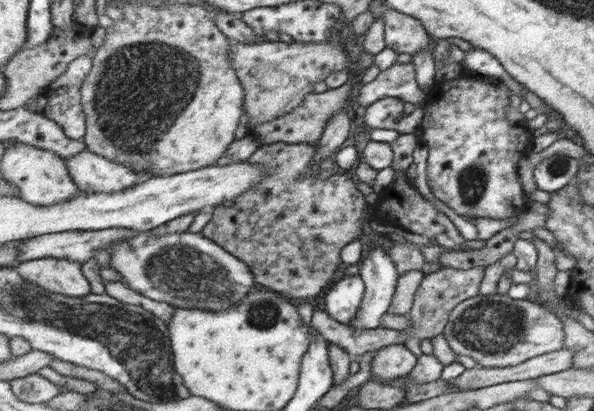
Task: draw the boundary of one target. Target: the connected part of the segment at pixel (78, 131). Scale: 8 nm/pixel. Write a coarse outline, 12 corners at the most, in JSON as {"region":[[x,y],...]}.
{"region":[[71,62],[41,93],[37,112],[73,140],[84,139],[82,87],[94,66]]}

